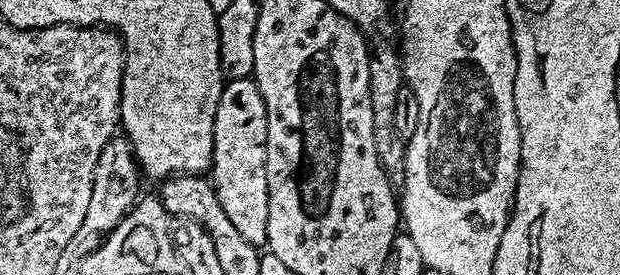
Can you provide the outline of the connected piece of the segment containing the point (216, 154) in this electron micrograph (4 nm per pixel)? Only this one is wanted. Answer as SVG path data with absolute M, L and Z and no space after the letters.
M253 79L223 83L220 102L216 106L208 172L216 198L220 198L220 206L224 206L224 214L228 214L236 231L255 246L265 245L268 234L267 146L268 114L257 84Z

